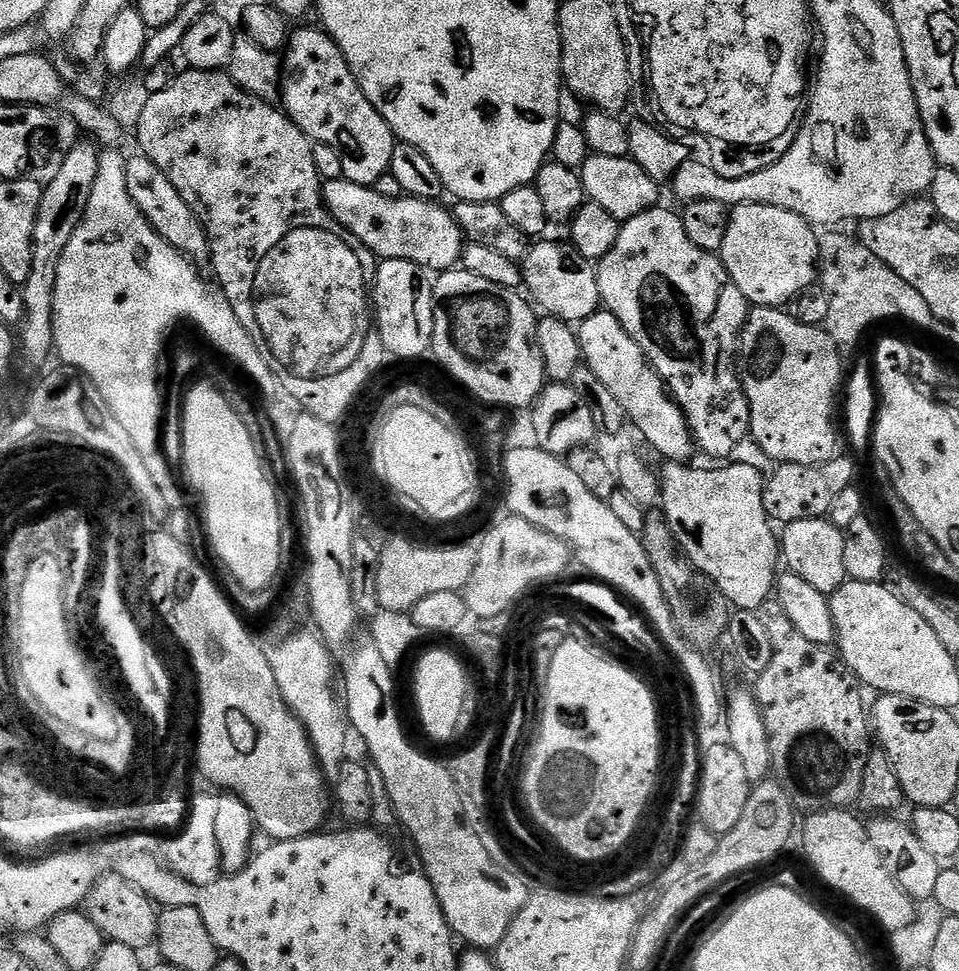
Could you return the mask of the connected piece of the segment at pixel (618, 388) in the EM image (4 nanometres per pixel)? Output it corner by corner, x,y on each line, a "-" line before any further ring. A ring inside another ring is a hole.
607,310
594,313
590,318
579,321
580,355
583,363
594,370
605,386
618,398
625,417
644,435
644,440
668,462
688,462
693,458
694,441
692,431
688,429
688,419
684,411
676,405
665,383
652,369
644,351
630,338
630,334

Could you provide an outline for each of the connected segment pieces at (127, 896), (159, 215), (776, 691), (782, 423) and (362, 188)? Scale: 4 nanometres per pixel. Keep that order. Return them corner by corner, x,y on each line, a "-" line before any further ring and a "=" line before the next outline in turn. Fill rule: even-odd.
119,874
101,875
85,898
83,911
87,912
90,922
102,930
105,941
122,946
130,946
137,950
152,948
156,942
158,930
158,908
151,898
140,892
129,880
=
136,154
132,164
124,168
122,183
126,186
134,206
138,206
138,210
147,218
148,225
167,244
177,248
183,256
187,256
197,266
209,263
208,238
204,234
200,218
192,213
190,206
186,206
186,202
182,202
182,194
174,190
174,182
170,182
170,178
162,174
162,170
154,166
154,162
150,162
142,154
=
770,598
766,602
762,602
762,606
758,609
755,609
755,614
758,618
758,622
762,622
762,626
766,630
766,635
770,637
770,650
772,651
772,653
770,654
770,666
766,666
766,670
762,670
760,673
758,673
758,675
755,677
756,686
754,686
756,702
761,710
761,716
765,722
766,734
769,736
770,758
772,759
771,775
774,777
776,783
782,786
782,790
786,790
786,794
792,799
793,805
795,805
795,807
799,809
801,813
815,814
818,812
827,812
829,810
847,809
849,806
855,805
860,796
860,791
862,790
863,782
863,771
866,770
866,757
870,751
870,745
868,745
868,736
870,740
870,716
869,713
866,711
866,704
864,708
864,696
862,693
860,693
860,691
862,691
861,682
858,677
855,676
854,673
849,670
847,664
844,663
843,659
841,659
841,657
837,655
837,653
833,651
833,649
829,647
829,645
819,644
818,642
810,642
810,638
805,638
805,636
803,636
803,634
799,632
797,628
794,627
794,622
790,622
790,618
786,618
786,610
782,610
782,606
780,605
779,600
775,598
=
783,307
749,311
738,345
740,385
750,406
750,436
776,464
821,464
838,454
836,448
836,391
841,391
841,349
823,327
794,322
=
343,178
330,180
323,185
324,207
343,228
350,230
380,260
405,260
414,262
420,268
432,274
455,269
466,243
455,215
443,208
443,203
434,200
419,200
413,196
401,196
400,199
386,198
376,192
375,187
367,184
355,184

